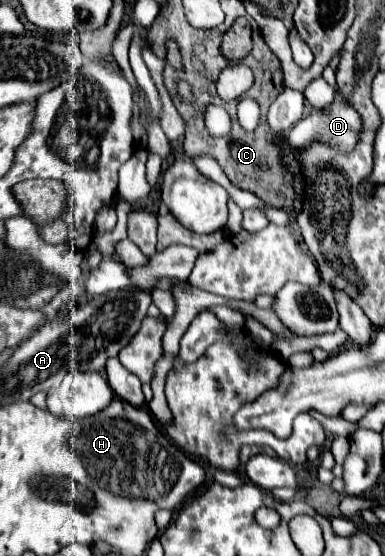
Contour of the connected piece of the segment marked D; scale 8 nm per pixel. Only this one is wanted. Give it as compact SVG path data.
M327 67L323 71L323 79L333 87L335 91L335 99L331 105L327 105L323 111L313 111L311 115L303 117L289 133L287 133L287 143L291 149L305 149L313 143L323 143L333 151L339 153L349 153L353 151L353 147L359 143L359 135L361 135L361 115L355 111L355 107L351 103L347 103L347 99L343 99L337 83L335 83L335 73L331 67Z

